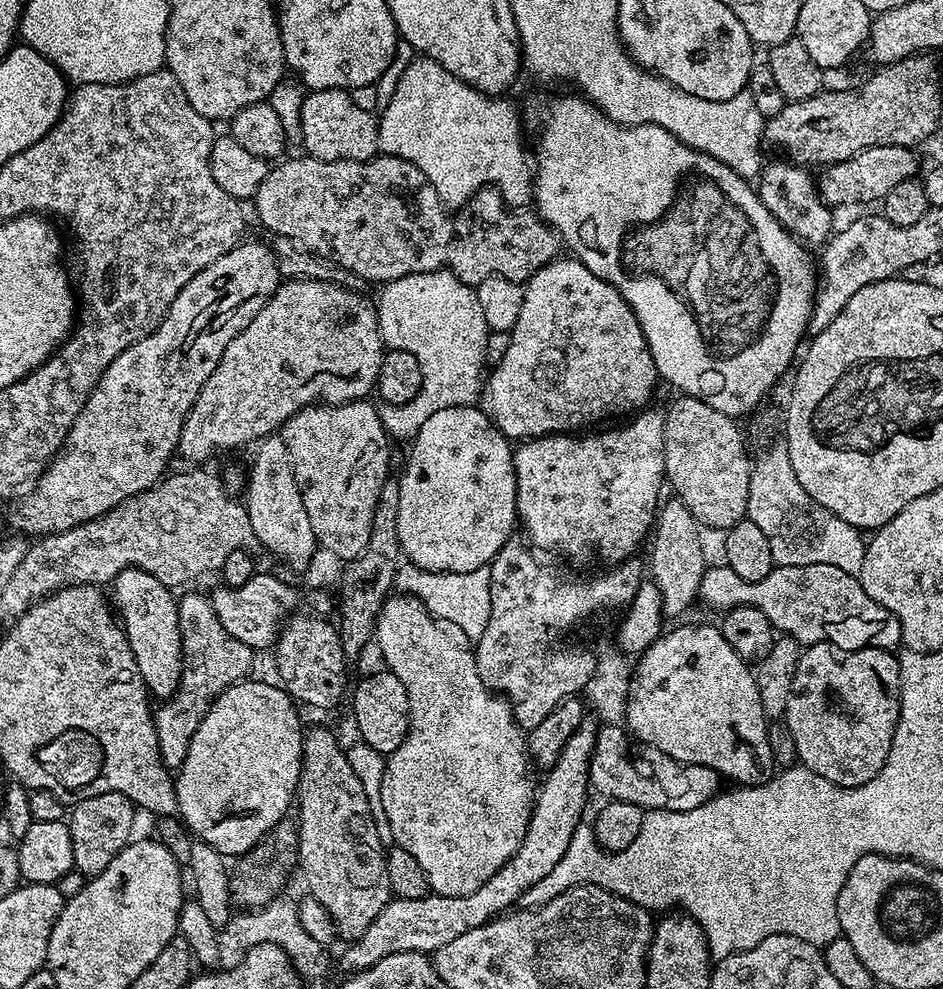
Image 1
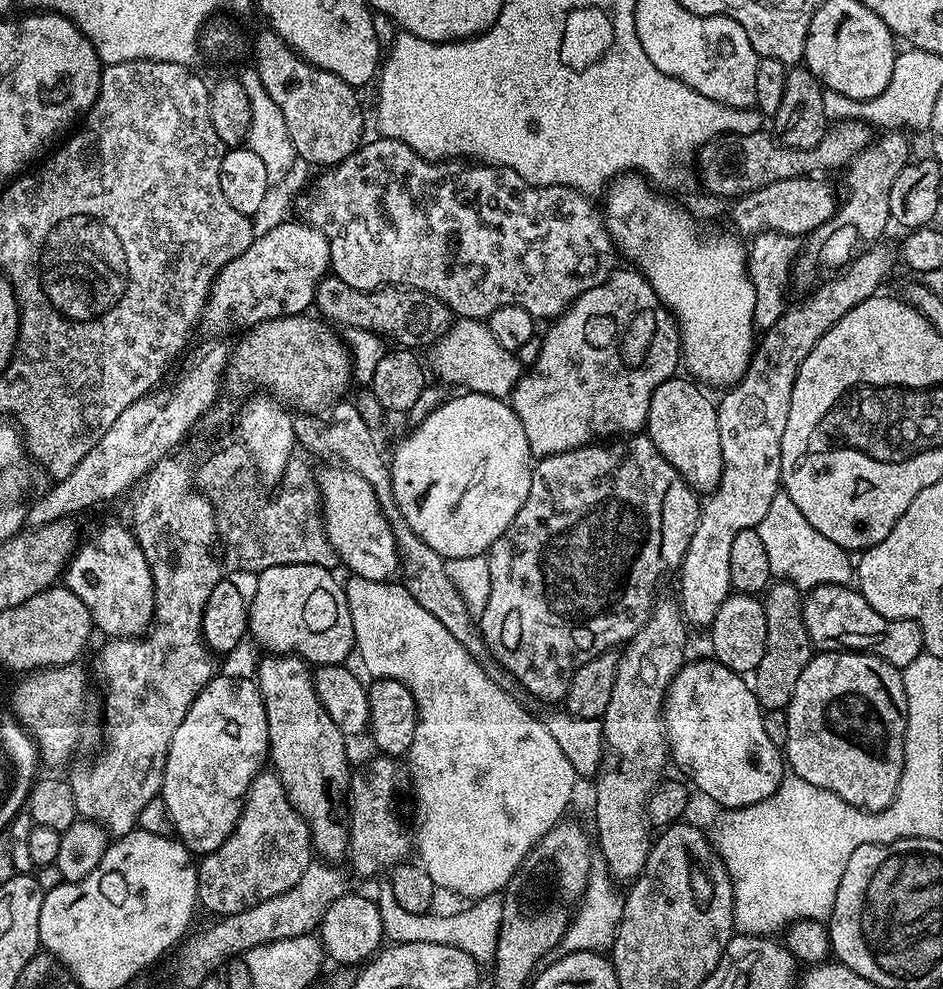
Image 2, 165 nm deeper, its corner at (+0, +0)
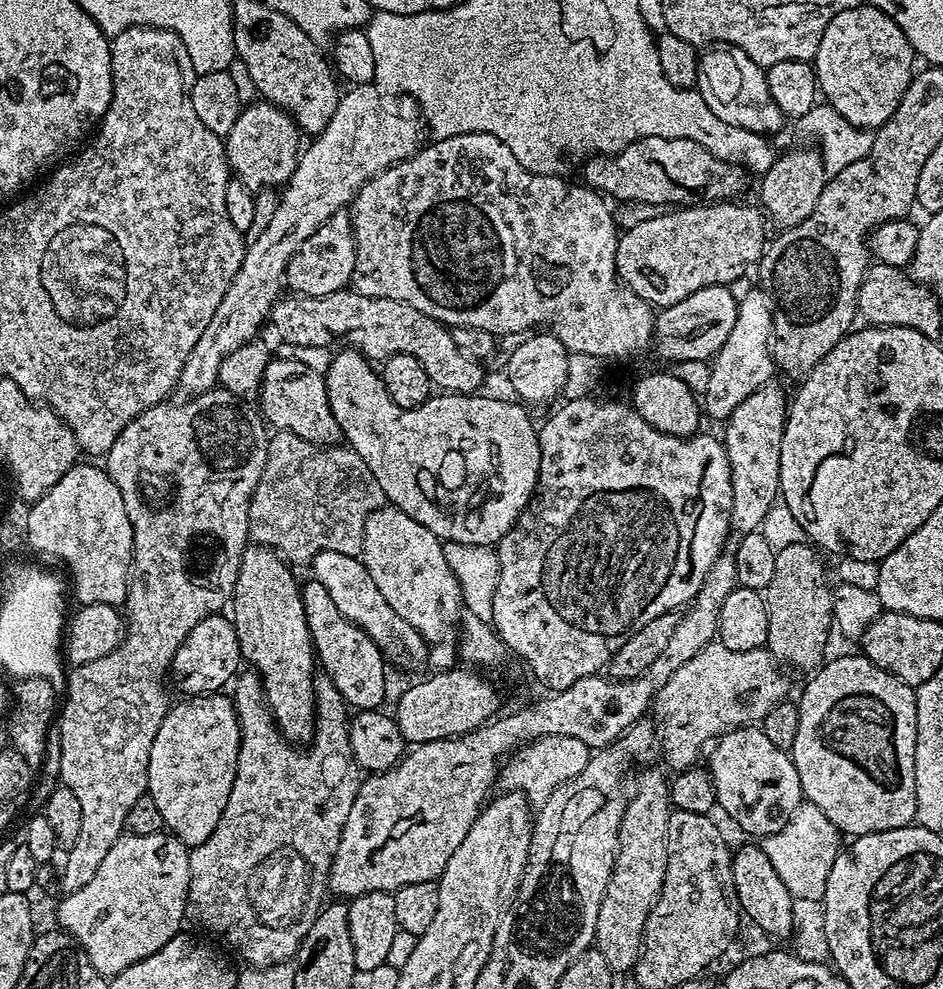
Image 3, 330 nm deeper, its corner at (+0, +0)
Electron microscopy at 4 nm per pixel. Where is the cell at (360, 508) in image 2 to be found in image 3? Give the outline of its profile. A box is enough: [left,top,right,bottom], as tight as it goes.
[360,506,462,646]

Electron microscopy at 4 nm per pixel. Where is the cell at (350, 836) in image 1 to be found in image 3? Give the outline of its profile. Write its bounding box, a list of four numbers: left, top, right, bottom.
[230,546,318,742]

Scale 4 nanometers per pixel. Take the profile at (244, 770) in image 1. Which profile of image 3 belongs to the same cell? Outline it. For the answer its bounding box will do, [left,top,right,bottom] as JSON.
[146,691,240,850]

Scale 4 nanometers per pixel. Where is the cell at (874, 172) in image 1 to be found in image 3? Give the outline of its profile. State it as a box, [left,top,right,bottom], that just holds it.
[616,202,766,310]

